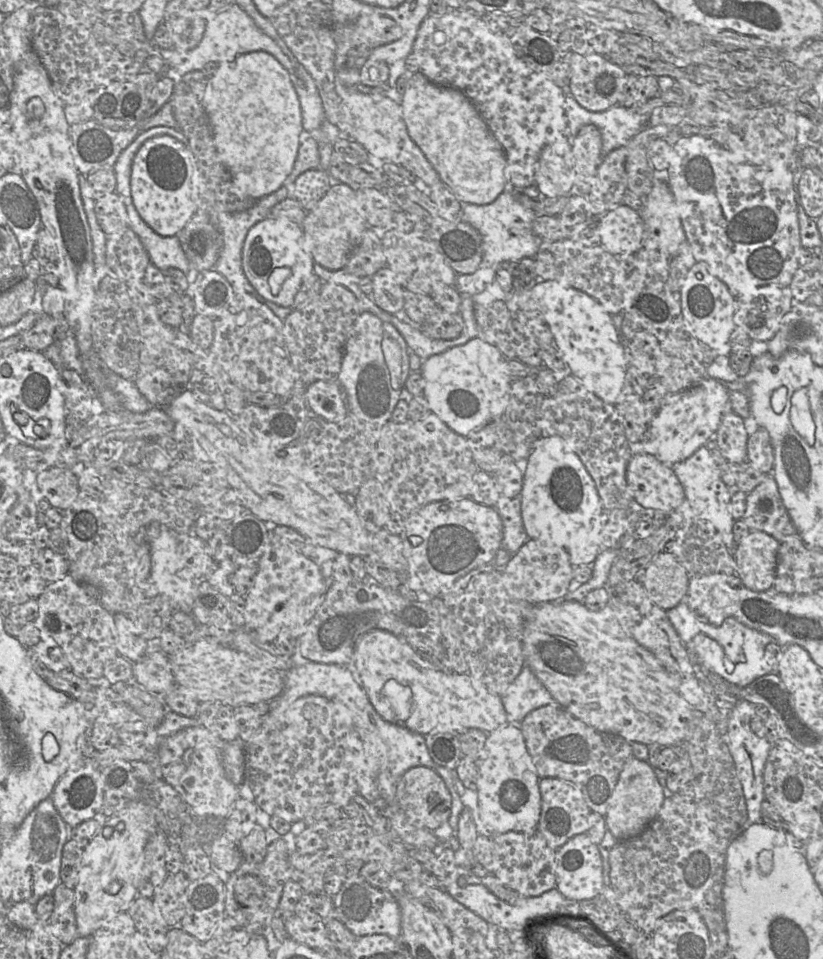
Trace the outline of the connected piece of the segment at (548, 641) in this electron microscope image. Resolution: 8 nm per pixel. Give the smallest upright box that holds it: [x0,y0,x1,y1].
[523,599,693,746]

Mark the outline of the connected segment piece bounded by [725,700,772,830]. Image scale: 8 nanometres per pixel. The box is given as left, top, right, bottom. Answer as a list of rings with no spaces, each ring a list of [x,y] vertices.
[[[739,700],[728,716],[728,731],[725,735],[730,754],[734,760],[738,778],[741,782],[746,801],[748,818],[744,825],[746,830],[753,824],[761,821],[761,808],[764,796],[764,768],[772,748],[765,737],[758,737],[750,727],[751,718],[754,716],[754,705],[745,700]]]

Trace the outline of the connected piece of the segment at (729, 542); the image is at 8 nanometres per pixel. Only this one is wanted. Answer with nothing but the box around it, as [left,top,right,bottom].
[671,446,737,555]

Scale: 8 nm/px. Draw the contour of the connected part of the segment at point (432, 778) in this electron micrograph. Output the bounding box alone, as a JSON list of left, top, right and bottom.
[396,766,452,831]

